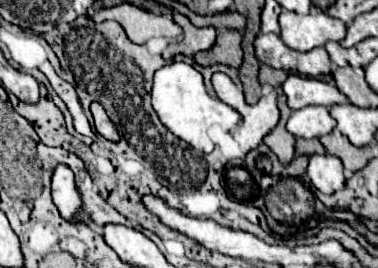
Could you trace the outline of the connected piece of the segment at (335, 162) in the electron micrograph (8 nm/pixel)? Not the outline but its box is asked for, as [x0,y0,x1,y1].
[308,154,346,194]

